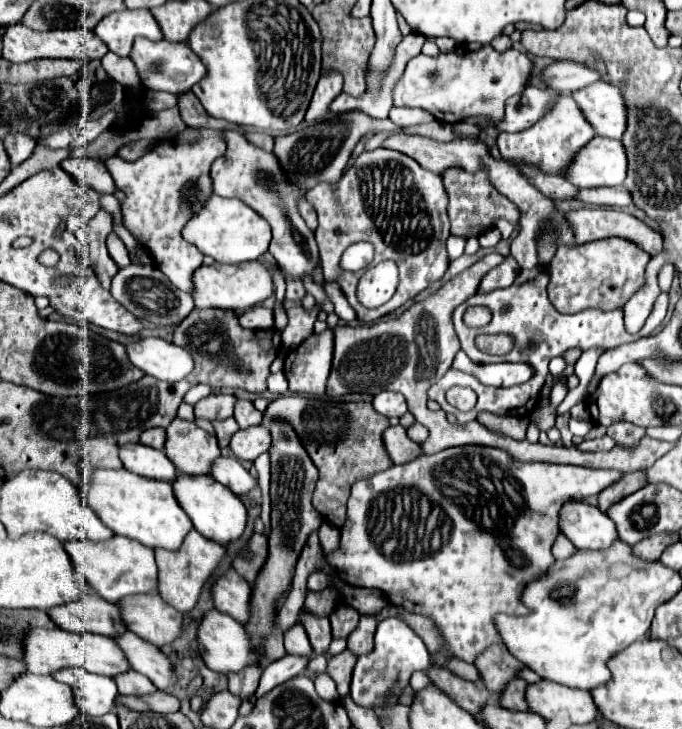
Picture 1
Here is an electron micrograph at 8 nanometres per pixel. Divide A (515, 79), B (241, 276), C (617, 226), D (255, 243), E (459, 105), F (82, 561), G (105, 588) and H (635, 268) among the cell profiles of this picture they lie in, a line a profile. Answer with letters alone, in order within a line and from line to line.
A E
B
C
D
F G
H

